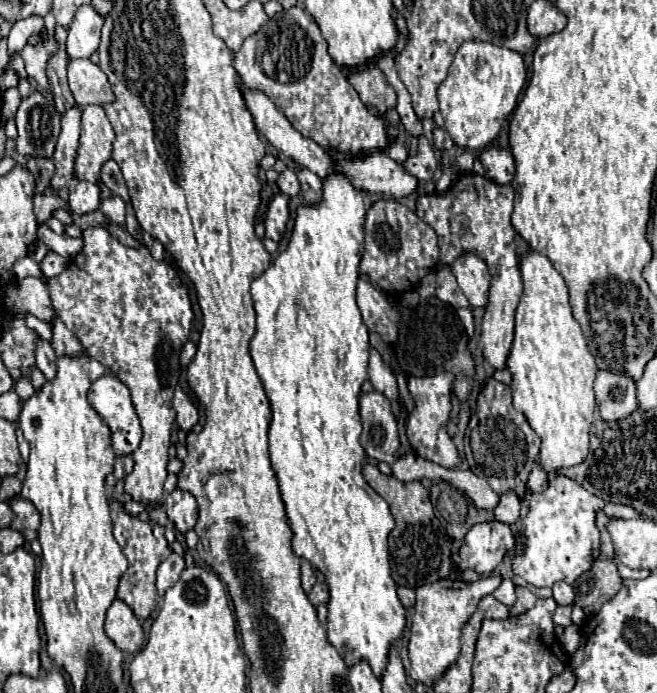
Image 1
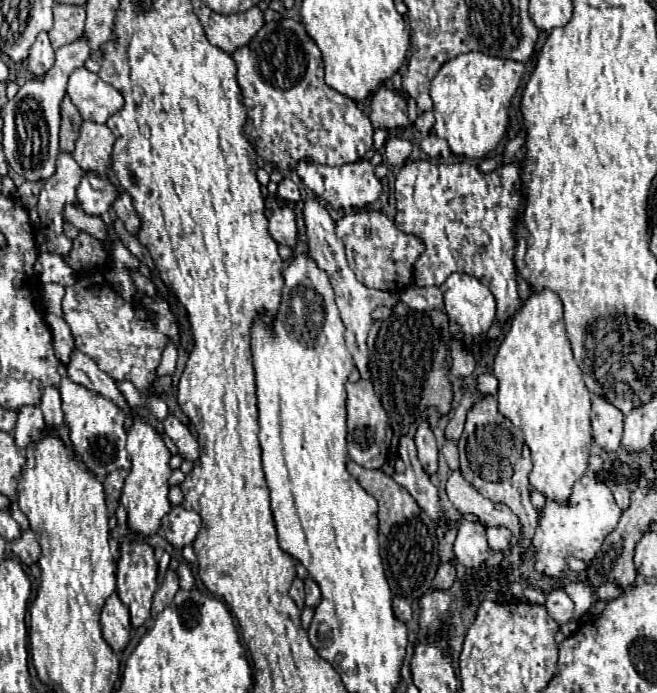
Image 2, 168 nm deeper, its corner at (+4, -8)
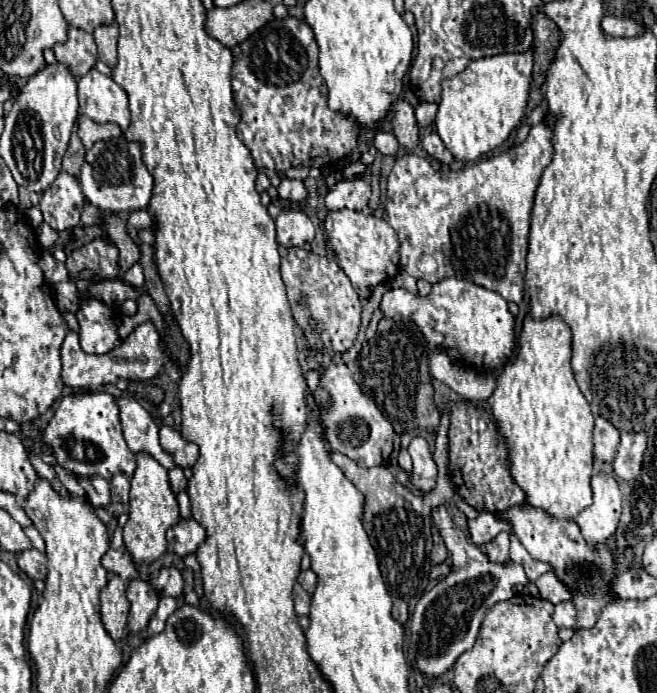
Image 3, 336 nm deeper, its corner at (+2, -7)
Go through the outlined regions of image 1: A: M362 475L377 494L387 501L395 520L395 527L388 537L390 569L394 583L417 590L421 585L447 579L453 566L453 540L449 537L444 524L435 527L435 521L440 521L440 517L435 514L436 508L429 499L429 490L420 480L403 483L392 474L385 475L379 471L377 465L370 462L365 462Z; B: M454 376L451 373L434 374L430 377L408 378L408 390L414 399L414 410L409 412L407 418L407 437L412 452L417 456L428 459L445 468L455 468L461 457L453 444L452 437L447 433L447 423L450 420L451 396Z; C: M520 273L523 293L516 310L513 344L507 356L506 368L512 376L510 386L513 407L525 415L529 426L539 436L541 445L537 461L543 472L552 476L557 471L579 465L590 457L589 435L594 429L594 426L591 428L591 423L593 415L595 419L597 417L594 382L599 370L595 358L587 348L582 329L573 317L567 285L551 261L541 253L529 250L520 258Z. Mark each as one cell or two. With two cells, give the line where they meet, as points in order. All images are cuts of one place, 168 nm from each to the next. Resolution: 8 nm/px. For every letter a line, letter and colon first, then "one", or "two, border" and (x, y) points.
A: one
B: one
C: one

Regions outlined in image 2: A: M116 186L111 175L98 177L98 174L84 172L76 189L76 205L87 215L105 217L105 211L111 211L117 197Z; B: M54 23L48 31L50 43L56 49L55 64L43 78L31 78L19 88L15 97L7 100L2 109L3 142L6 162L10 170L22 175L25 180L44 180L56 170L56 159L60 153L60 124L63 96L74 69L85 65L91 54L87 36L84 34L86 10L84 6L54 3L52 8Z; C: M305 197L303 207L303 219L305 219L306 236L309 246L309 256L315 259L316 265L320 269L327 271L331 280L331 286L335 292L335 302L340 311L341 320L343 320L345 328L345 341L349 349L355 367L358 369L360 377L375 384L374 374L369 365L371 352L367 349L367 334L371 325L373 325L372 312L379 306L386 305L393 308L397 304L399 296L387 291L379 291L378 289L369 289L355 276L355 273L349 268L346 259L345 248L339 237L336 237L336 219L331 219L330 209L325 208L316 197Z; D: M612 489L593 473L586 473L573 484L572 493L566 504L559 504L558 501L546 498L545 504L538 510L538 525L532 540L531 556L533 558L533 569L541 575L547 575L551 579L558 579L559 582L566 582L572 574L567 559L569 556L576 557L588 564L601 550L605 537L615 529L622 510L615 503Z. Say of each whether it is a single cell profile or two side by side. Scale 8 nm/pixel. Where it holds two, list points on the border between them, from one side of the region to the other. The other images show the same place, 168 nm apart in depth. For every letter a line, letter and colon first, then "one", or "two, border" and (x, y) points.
A: one
B: two, border (84, 34), (70, 42), (56, 50)
C: one
D: one

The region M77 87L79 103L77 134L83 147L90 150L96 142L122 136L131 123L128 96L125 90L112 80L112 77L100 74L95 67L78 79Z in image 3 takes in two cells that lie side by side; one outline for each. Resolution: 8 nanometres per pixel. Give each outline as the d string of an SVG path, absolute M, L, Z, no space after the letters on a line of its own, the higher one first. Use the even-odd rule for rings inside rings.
M95 67L78 79L77 95L79 103L79 113L91 118L93 122L112 123L121 127L122 133L126 132L126 128L130 126L131 115L128 106L128 96L125 90L121 88L112 77L100 74Z
M82 113L78 115L77 127L77 134L86 150L90 150L96 142L123 135L121 127L117 124L93 122L91 118Z

